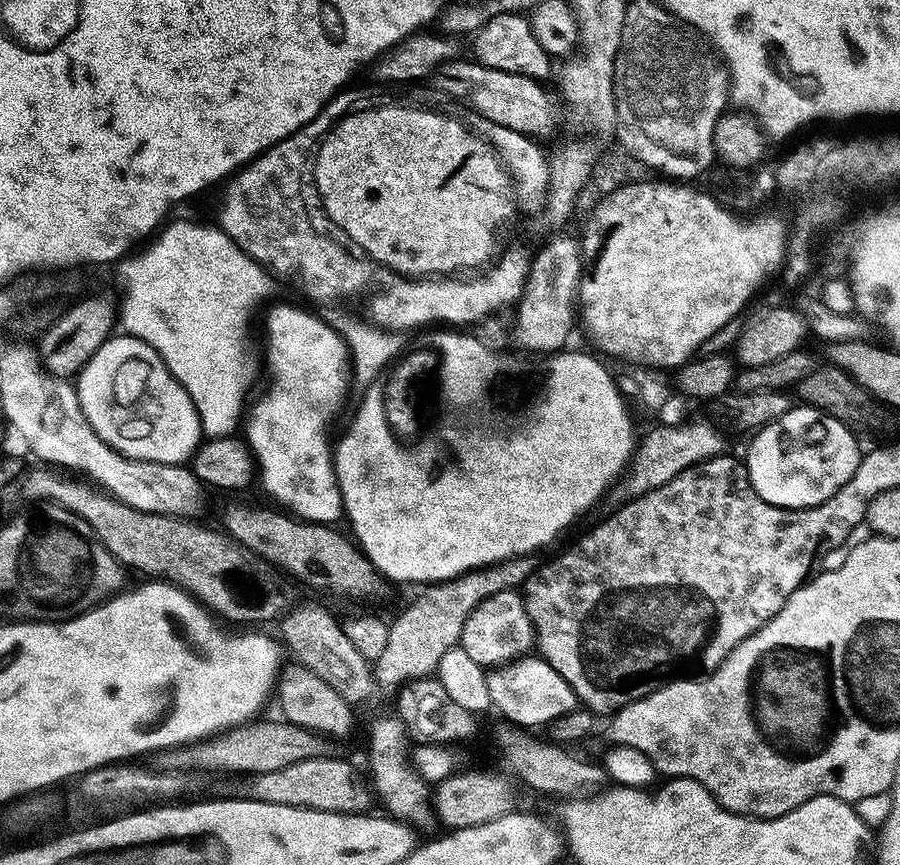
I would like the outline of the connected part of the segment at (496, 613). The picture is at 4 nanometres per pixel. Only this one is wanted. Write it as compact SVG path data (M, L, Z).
M510 591L484 601L467 620L460 646L486 670L501 668L527 657L536 646L536 628L526 610L523 595Z

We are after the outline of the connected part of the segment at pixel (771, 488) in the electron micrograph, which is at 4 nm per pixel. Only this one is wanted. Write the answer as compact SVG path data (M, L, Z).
M807 406L793 407L778 422L774 422L768 428L762 428L755 433L752 449L748 452L746 467L748 478L753 488L768 504L777 504L779 508L813 508L824 504L842 486L846 486L854 478L854 470L858 470L862 447L856 441L856 436L849 425L840 420L827 416L816 408Z

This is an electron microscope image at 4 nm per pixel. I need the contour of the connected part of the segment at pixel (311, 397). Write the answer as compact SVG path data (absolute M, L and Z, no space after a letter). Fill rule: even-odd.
M286 304L269 310L264 328L268 331L268 376L272 385L253 408L251 405L246 416L246 444L255 457L259 487L264 487L265 494L273 496L278 503L292 508L293 517L313 525L335 525L335 520L344 516L344 499L336 481L334 448L331 443L328 445L328 427L348 396L350 349L345 337L341 333L339 336L324 321Z

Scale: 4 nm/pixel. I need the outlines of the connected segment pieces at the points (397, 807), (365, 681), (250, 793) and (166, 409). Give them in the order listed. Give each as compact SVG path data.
M394 716L382 718L373 724L370 740L370 764L376 770L376 782L372 788L377 797L382 798L387 815L418 830L432 829L436 825L431 812L434 798L432 788L421 779L413 763L408 762L412 756L412 746L405 725Z
M318 608L315 612L291 611L281 619L279 626L283 638L281 641L286 648L288 646L287 651L294 654L293 659L336 690L349 706L359 708L378 692L377 677L371 661L358 653L343 625L339 625L322 609Z
M323 756L310 758L290 765L282 771L255 775L243 792L247 799L270 802L271 805L288 805L295 808L310 808L318 812L342 813L344 815L367 815L373 808L371 789L360 782L352 765Z
M127 334L113 335L76 378L80 406L94 432L115 451L132 460L162 465L187 465L204 441L201 418L189 392L170 374L161 356L148 343Z

